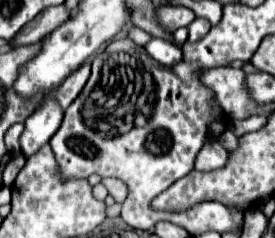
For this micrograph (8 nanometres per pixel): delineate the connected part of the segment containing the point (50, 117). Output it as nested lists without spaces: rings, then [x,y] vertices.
[[[46,98],[40,104],[40,108],[34,110],[34,114],[26,120],[26,128],[20,136],[20,146],[26,158],[38,152],[40,146],[50,142],[50,138],[56,134],[56,130],[62,124],[62,116],[64,110],[54,98]]]

